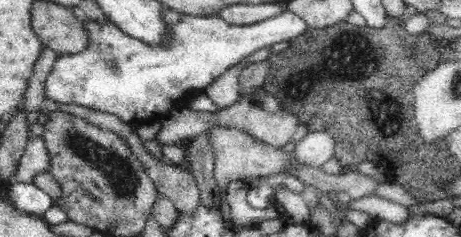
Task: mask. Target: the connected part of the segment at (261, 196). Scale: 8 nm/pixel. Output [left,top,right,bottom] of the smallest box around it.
[245,171,303,209]

